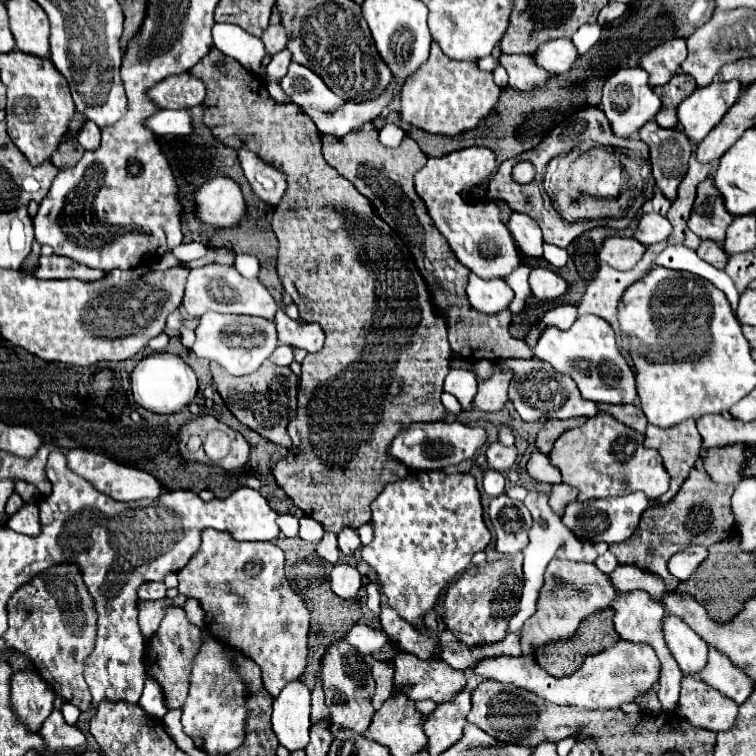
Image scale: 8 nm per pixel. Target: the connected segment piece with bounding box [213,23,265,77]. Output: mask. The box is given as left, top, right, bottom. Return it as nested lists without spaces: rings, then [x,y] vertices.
[[[215,23],[213,25],[213,45],[221,53],[237,59],[251,73],[259,73],[265,77],[265,69],[261,69],[261,59],[265,57],[265,49],[259,37],[247,35],[247,31],[243,31],[237,25]]]

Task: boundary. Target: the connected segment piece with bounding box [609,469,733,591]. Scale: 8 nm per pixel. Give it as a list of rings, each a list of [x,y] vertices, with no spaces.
[[[693,469],[685,479],[685,483],[681,485],[679,493],[667,505],[647,509],[641,517],[637,531],[627,541],[609,545],[609,551],[623,565],[635,565],[639,569],[659,575],[665,581],[667,591],[675,591],[679,579],[673,577],[667,569],[669,557],[693,545],[711,547],[715,543],[725,541],[727,535],[733,531],[733,515],[729,503],[731,495],[733,495],[733,487],[717,485],[707,477],[705,471]]]

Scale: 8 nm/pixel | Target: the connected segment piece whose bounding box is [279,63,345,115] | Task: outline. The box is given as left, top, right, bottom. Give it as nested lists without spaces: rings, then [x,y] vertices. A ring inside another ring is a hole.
[[[299,63],[289,65],[289,71],[279,81],[279,85],[289,97],[289,101],[299,107],[313,107],[329,115],[345,105],[345,101],[337,97],[321,77],[317,77],[311,69]]]

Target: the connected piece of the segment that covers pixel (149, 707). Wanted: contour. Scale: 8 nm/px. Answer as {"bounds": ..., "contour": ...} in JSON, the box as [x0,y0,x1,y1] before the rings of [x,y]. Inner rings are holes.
{"bounds":[139,677,168,719],"contour":[[[145,677],[145,685],[141,699],[139,700],[139,706],[151,717],[157,717],[162,719],[168,712],[165,706],[165,697],[163,697],[163,691],[161,691],[161,685],[153,679],[153,677]]]}

